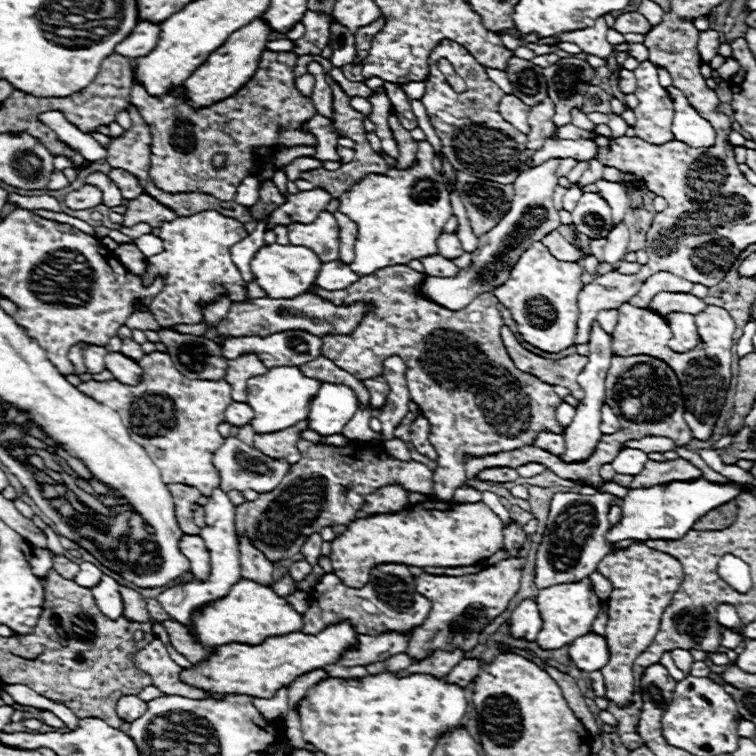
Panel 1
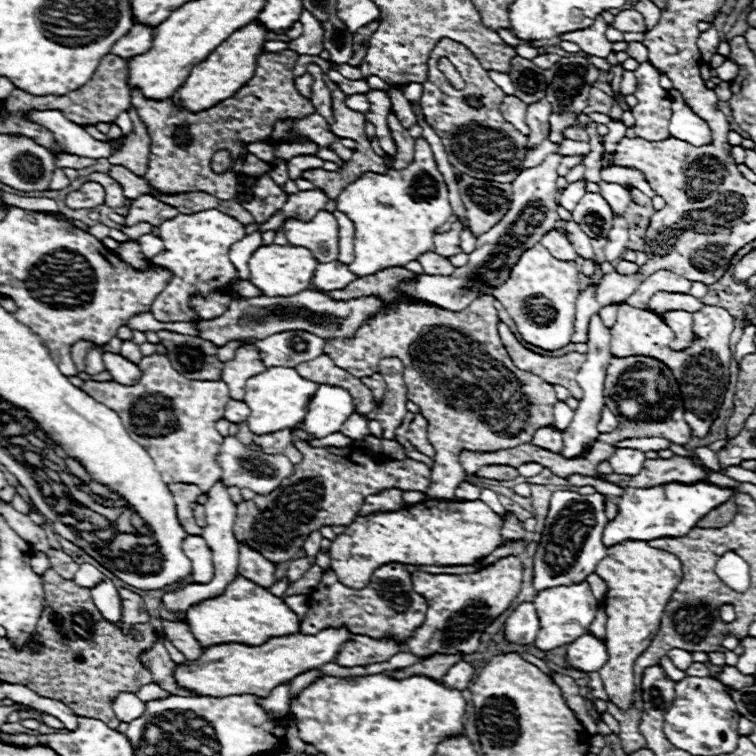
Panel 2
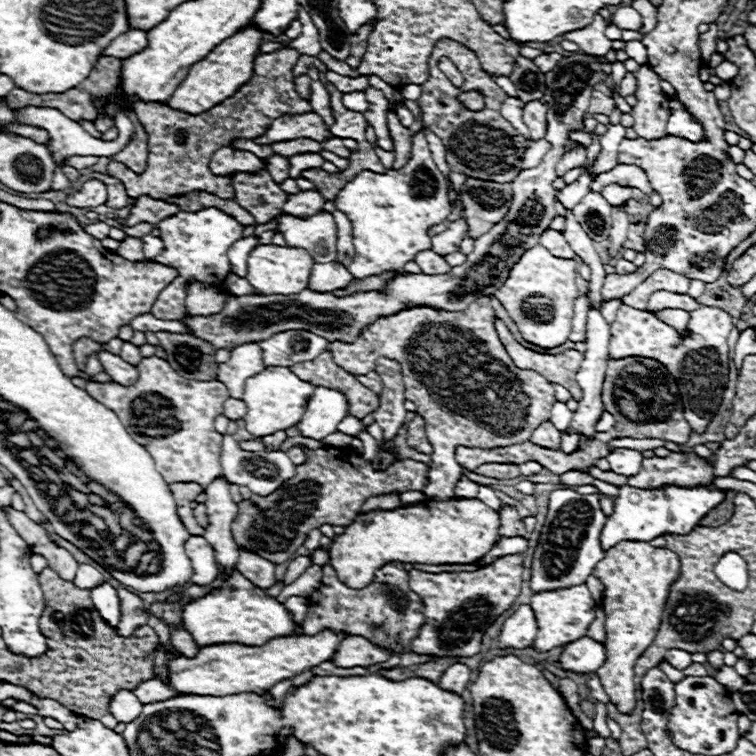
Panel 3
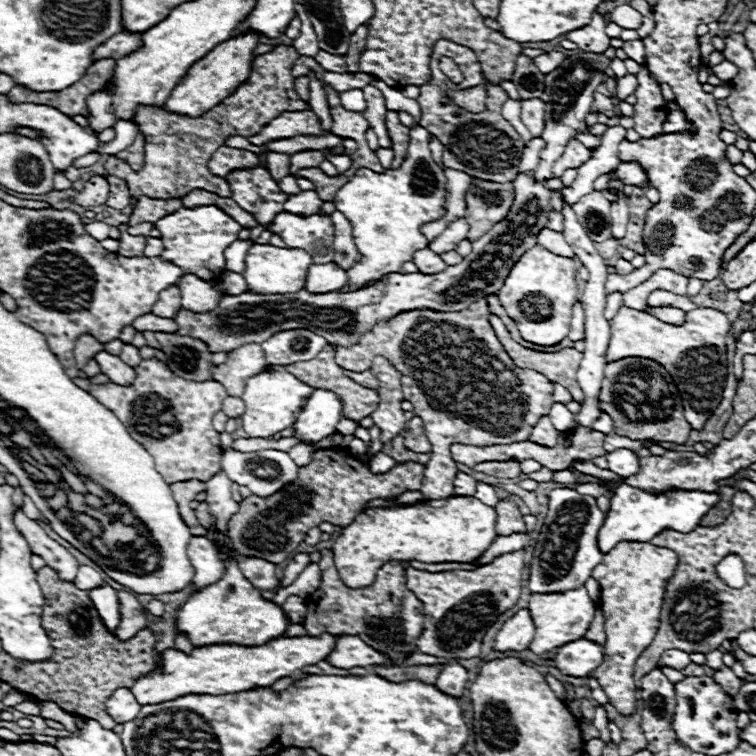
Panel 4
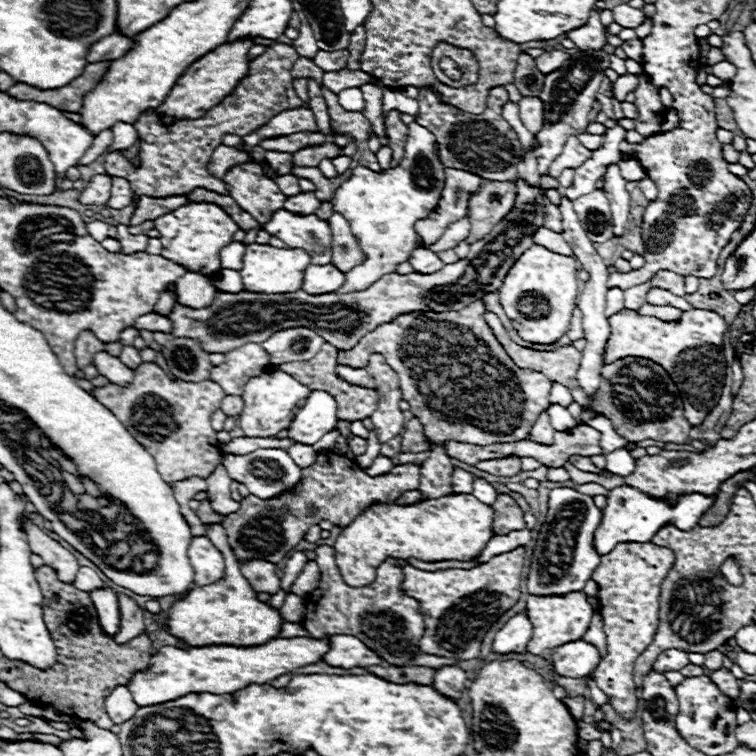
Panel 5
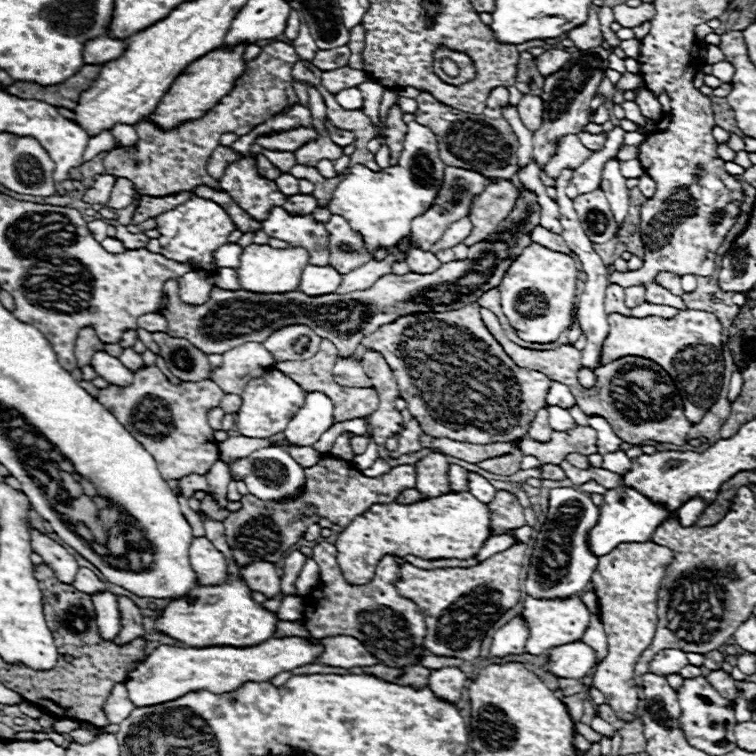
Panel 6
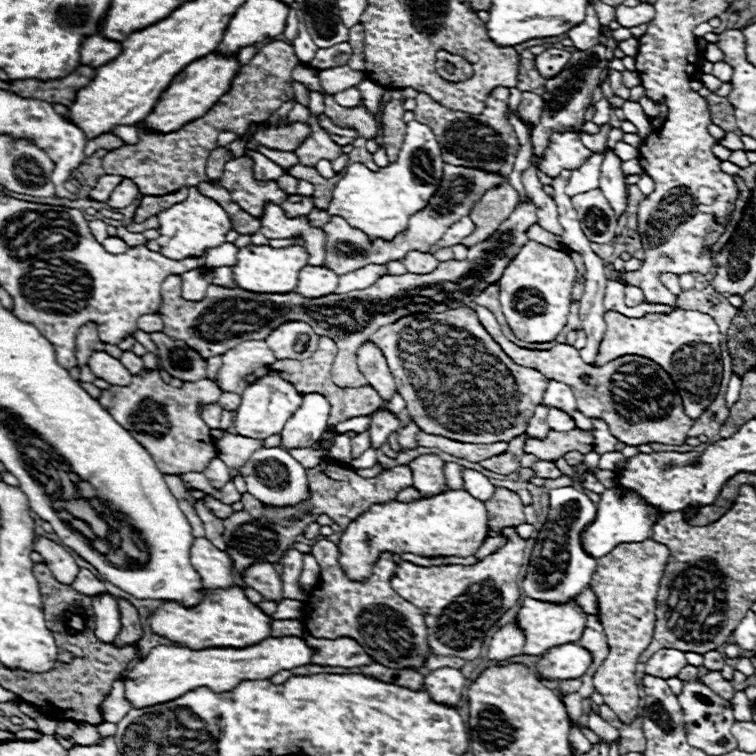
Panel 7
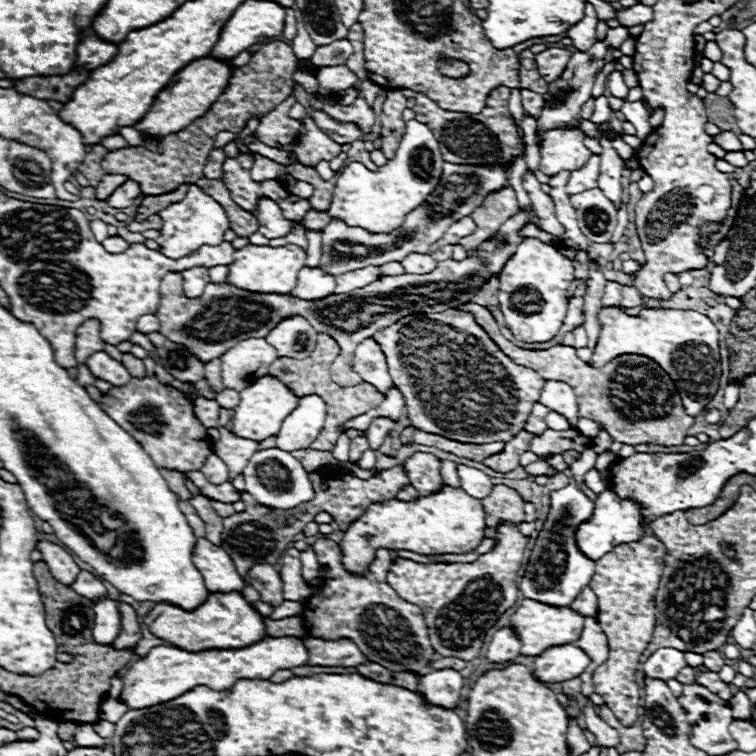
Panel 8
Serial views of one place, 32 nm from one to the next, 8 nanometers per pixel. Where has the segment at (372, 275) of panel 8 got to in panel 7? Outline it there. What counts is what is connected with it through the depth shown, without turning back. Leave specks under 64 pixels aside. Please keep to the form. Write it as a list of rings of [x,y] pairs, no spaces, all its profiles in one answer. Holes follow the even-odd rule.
[[[368,264],[362,270],[342,274],[340,284],[336,286],[336,294],[346,294],[346,292],[352,292],[352,290],[368,288],[372,282],[376,282],[376,278],[384,276],[384,272],[386,272],[384,264],[380,264],[380,266],[378,264]]]

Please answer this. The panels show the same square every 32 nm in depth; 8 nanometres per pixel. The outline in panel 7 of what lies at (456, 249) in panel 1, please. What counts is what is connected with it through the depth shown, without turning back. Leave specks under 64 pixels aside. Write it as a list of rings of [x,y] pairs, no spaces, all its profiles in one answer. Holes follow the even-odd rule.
[[[460,218],[458,222],[454,222],[446,234],[442,236],[442,240],[438,240],[434,246],[432,246],[432,252],[436,252],[438,248],[444,248],[444,246],[454,246],[454,244],[460,244],[462,238],[466,238],[468,234],[472,234],[474,230],[474,222],[470,218]]]

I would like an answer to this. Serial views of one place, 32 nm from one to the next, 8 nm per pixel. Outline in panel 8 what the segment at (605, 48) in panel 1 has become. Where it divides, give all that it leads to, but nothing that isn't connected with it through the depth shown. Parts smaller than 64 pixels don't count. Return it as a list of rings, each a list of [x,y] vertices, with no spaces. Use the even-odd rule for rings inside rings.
[[[586,2],[586,6],[584,6],[584,18],[580,22],[576,22],[576,26],[570,26],[566,30],[566,36],[572,38],[576,50],[584,52],[584,50],[588,50],[598,40],[596,22],[598,22],[598,16],[594,12],[594,6]]]

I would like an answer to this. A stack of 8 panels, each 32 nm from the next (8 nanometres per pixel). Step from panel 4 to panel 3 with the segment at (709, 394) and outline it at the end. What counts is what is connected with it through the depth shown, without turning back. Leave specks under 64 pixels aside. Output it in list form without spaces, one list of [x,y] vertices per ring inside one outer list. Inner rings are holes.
[[[620,306],[616,314],[616,322],[610,324],[610,358],[628,358],[628,356],[644,356],[658,360],[668,368],[668,372],[676,378],[680,396],[684,402],[684,418],[692,426],[694,432],[704,432],[714,412],[722,402],[722,394],[728,382],[728,344],[726,338],[734,328],[730,316],[720,308],[698,308],[690,312],[688,336],[680,338],[680,334],[658,320],[652,312],[636,310],[630,306]]]

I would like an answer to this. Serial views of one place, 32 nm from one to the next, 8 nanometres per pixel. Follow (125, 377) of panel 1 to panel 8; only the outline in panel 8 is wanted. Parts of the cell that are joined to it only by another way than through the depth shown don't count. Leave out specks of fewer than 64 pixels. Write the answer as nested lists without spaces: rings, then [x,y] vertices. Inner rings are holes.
[[[94,352],[94,354],[90,354],[84,364],[88,366],[88,370],[92,370],[92,374],[96,374],[96,378],[104,378],[112,386],[124,386],[132,378],[128,374],[128,370],[120,362],[116,362],[114,358],[110,358],[106,352]]]

